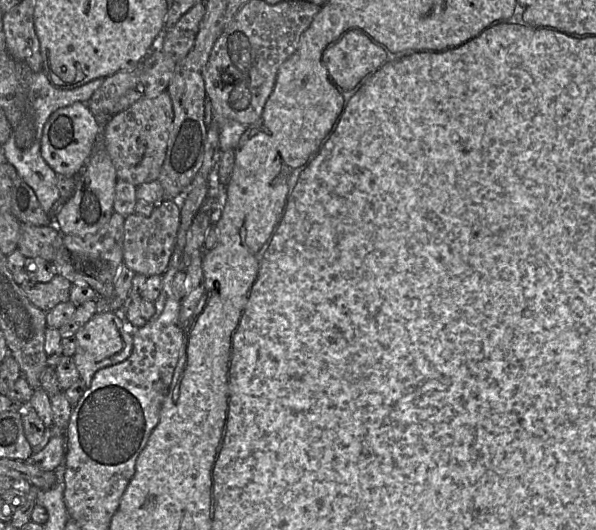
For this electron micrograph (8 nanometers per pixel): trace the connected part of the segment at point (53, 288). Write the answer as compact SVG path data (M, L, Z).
M55 275L47 283L27 280L20 285L29 301L45 312L60 303L70 302L71 286L72 283L60 275Z

